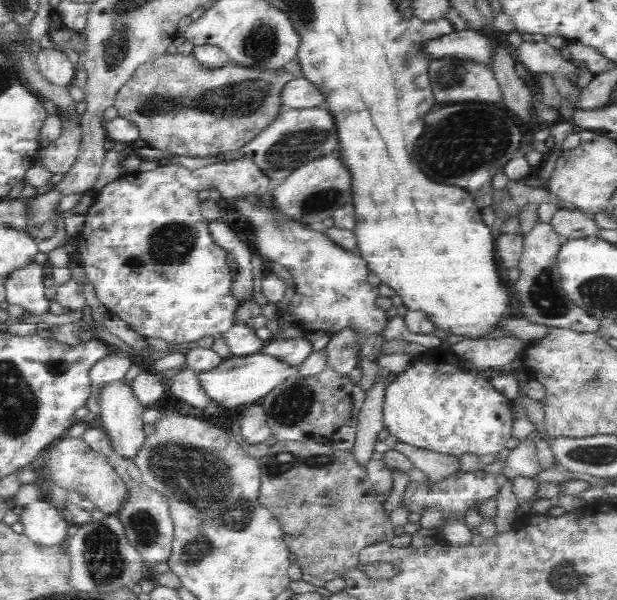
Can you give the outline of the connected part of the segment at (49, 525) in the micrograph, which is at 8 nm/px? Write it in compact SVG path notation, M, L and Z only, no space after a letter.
M42 498L27 504L24 508L18 510L18 529L22 530L30 540L34 540L34 544L38 546L56 546L66 544L67 530L69 524L64 519L65 514L56 509L54 503L47 503Z

